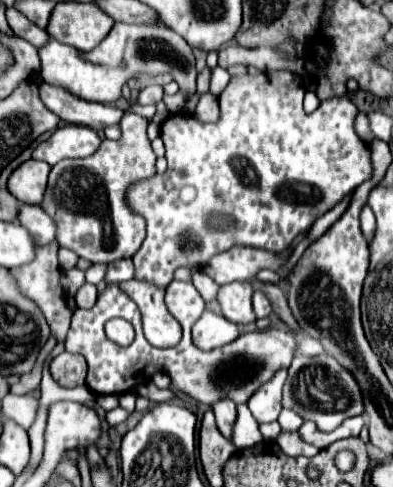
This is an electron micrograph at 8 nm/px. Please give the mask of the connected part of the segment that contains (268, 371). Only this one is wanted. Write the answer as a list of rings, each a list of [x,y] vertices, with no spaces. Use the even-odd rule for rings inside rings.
[[[171,281],[169,287],[167,287],[167,293],[165,293],[165,305],[169,309],[169,313],[181,323],[183,327],[183,339],[179,345],[175,345],[173,349],[157,349],[153,347],[145,335],[143,335],[143,329],[141,329],[141,313],[139,313],[139,307],[137,303],[123,291],[119,289],[117,285],[107,285],[103,293],[99,293],[97,297],[97,303],[91,307],[91,309],[77,309],[73,313],[73,323],[71,323],[71,329],[67,333],[67,339],[65,339],[65,349],[71,351],[71,353],[79,353],[85,357],[87,365],[89,365],[89,371],[87,371],[87,387],[95,393],[115,393],[115,395],[121,395],[121,393],[127,393],[127,391],[135,391],[139,385],[151,381],[153,375],[157,373],[165,373],[169,379],[171,379],[171,385],[175,391],[179,393],[185,393],[189,395],[191,399],[195,399],[197,403],[205,403],[205,405],[215,405],[217,401],[221,399],[231,399],[235,401],[237,405],[241,403],[247,403],[253,395],[253,391],[257,391],[263,383],[267,383],[279,369],[289,369],[291,361],[295,359],[297,355],[297,345],[299,345],[299,333],[293,331],[293,329],[265,329],[265,331],[253,331],[253,333],[245,333],[241,335],[239,339],[235,339],[233,343],[229,345],[223,345],[223,347],[217,347],[213,351],[203,351],[199,347],[195,347],[193,339],[191,339],[191,325],[195,323],[195,319],[201,315],[201,311],[205,309],[205,301],[203,297],[199,295],[199,291],[191,285],[191,283],[185,283],[185,281]],[[113,317],[121,317],[125,321],[129,321],[133,327],[135,327],[135,341],[129,345],[129,347],[121,347],[113,341],[109,341],[105,337],[105,323]]]

